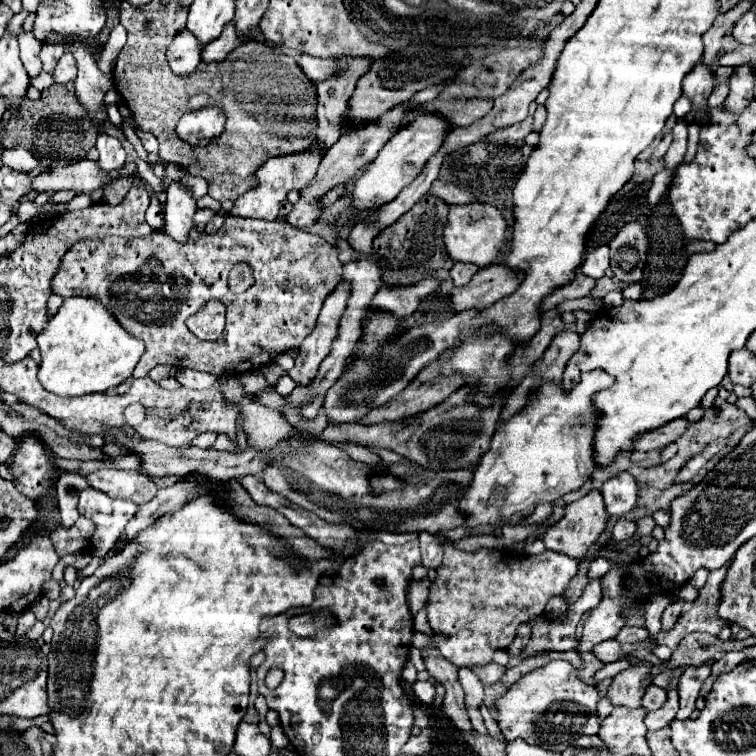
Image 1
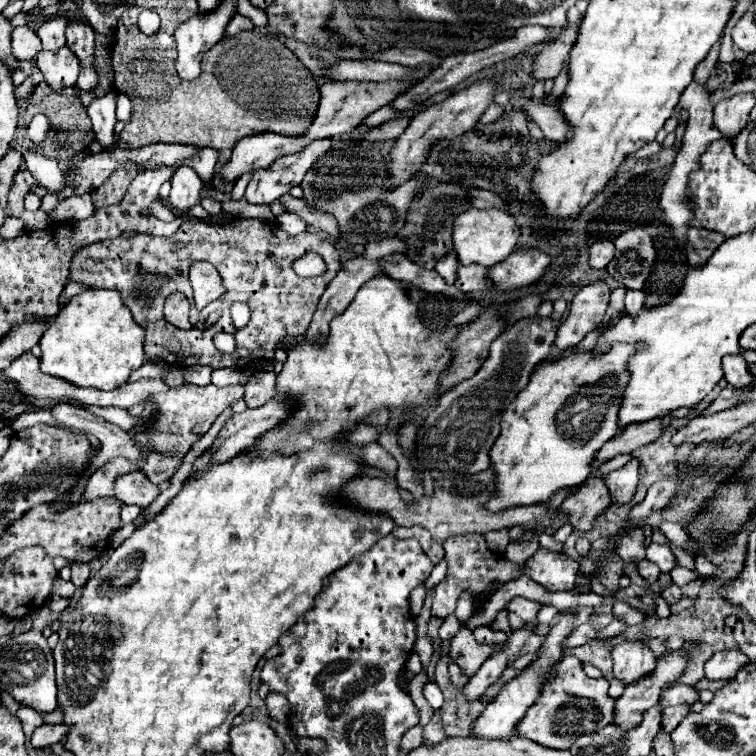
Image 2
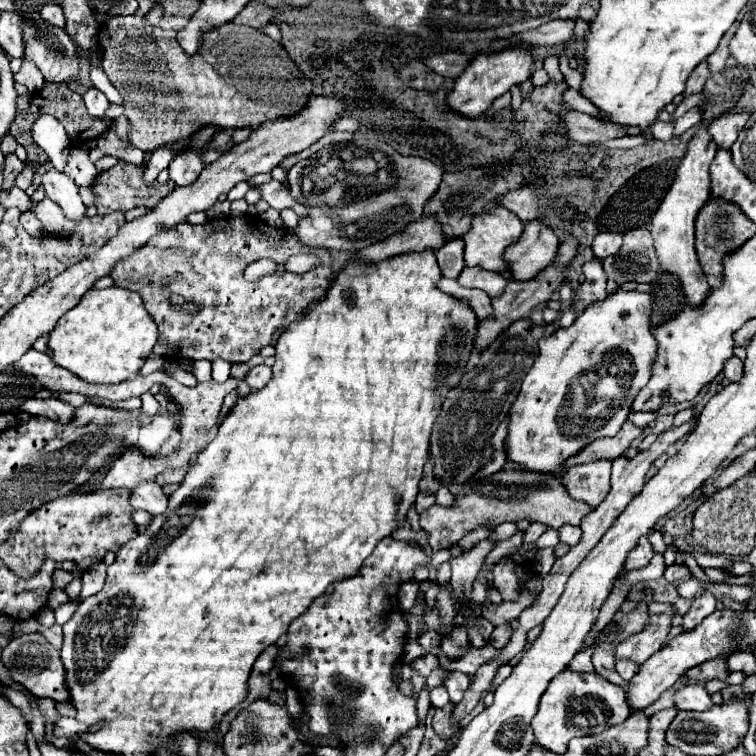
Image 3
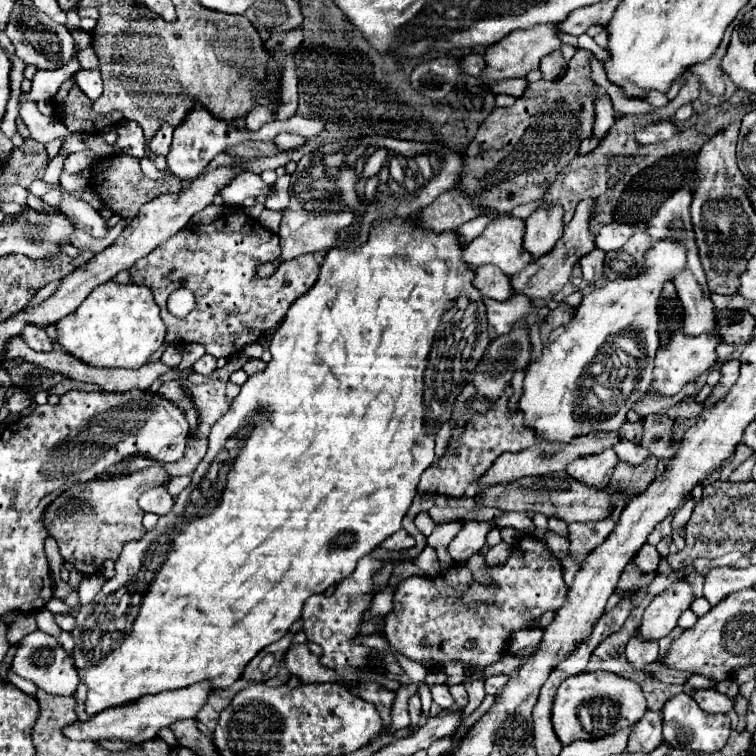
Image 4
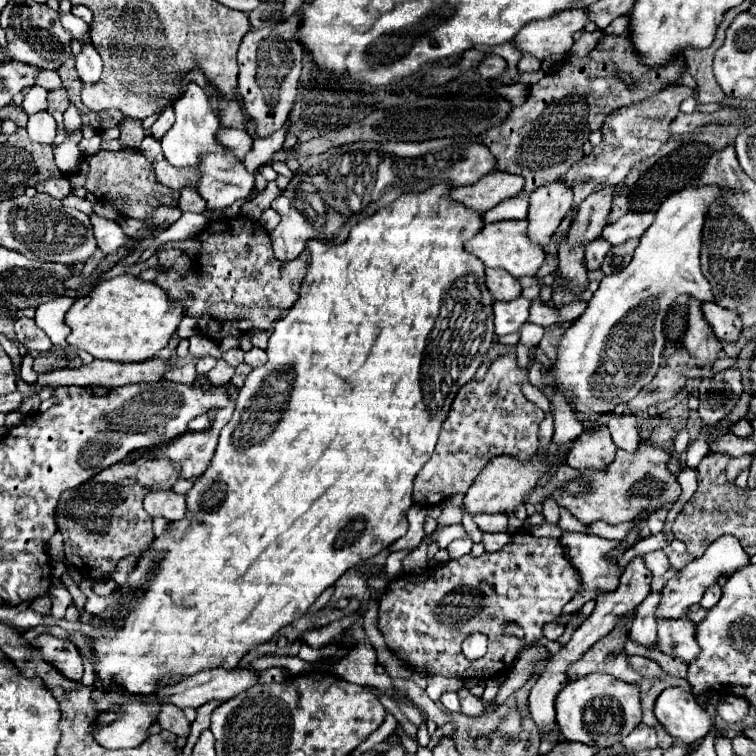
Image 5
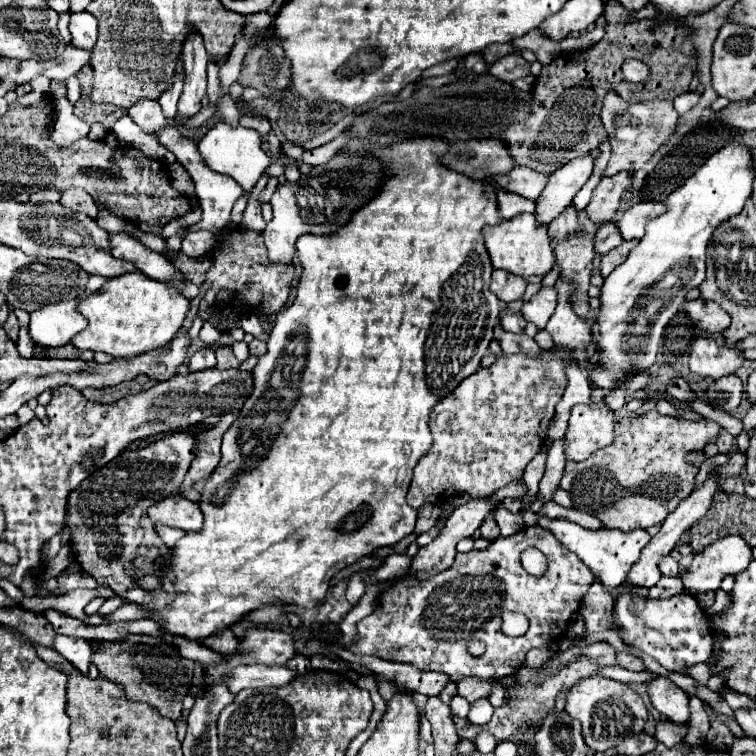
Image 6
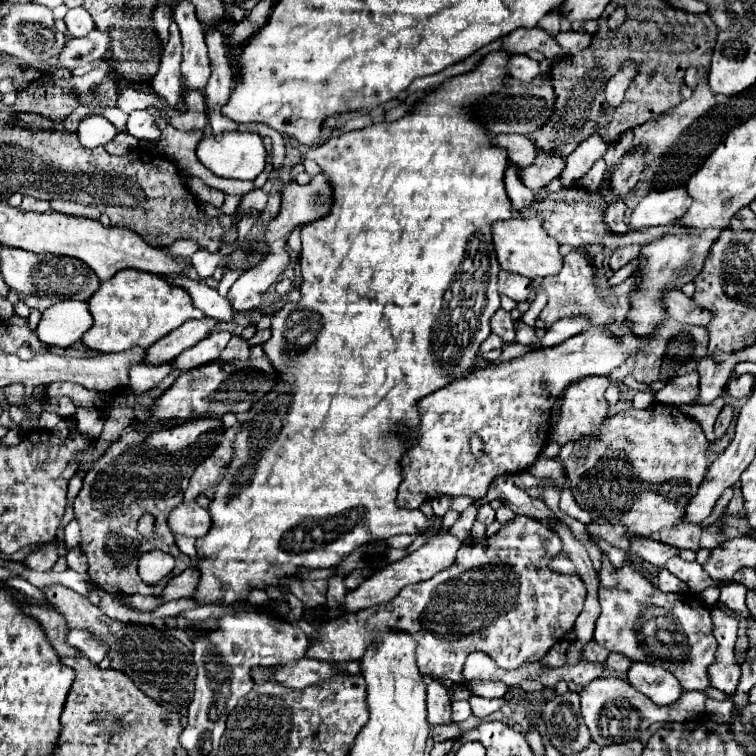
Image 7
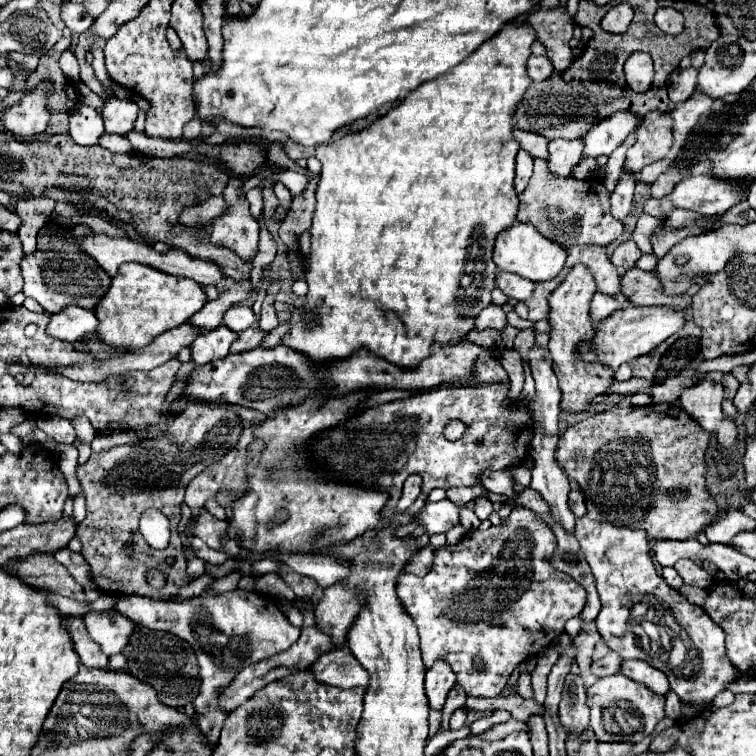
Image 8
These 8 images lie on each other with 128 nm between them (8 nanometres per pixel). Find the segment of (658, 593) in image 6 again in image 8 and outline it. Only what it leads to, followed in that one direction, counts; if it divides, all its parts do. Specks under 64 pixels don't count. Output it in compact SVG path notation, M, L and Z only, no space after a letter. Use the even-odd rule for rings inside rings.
M664 568L664 570L662 570L662 578L664 578L664 582L666 582L668 586L672 586L674 590L678 590L678 588L684 584L684 582L680 580L680 576L676 574L674 568Z

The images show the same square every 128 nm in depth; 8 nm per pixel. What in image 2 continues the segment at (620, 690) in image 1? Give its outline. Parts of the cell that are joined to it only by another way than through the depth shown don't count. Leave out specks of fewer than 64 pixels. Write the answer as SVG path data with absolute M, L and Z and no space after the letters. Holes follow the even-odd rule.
M624 640L612 650L612 658L614 678L624 684L632 684L644 676L650 676L652 668L656 668L656 656L644 642Z

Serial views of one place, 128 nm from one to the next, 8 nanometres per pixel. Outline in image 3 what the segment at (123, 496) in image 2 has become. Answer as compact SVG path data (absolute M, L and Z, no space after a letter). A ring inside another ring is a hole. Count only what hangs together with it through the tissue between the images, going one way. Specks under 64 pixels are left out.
M140 482L132 492L130 492L130 502L134 508L146 510L152 516L162 514L166 510L168 498L164 496L162 488L156 482Z

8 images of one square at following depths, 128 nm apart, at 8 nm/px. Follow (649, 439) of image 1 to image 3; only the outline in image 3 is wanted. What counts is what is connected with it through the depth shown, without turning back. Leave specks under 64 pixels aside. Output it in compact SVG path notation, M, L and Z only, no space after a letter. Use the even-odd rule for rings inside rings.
M630 420L624 422L624 426L620 428L620 432L612 438L598 438L592 444L588 444L582 452L578 452L576 456L568 458L566 468L576 466L576 464L588 464L594 460L614 460L618 458L630 444L634 438L638 438L644 432L644 428L638 428L636 424L632 424Z

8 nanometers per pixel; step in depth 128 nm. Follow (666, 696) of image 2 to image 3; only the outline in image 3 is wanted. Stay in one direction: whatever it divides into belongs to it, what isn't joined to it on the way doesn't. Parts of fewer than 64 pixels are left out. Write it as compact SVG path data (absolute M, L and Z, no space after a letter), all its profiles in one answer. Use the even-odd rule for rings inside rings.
M686 684L674 694L674 706L678 710L708 710L712 696L700 684Z

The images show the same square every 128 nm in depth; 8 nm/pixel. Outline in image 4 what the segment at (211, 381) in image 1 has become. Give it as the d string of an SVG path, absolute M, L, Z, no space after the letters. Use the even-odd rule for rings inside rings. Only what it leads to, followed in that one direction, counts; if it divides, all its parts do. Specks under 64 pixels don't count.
M204 354L200 360L194 362L192 370L198 372L198 374L204 374L204 376L206 376L206 374L212 374L212 372L216 370L216 358L210 356L210 354Z

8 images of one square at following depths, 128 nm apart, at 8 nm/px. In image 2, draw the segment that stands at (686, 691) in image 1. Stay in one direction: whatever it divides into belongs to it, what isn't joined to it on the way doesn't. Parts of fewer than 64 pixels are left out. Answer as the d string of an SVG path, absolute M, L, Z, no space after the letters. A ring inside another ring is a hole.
M664 708L664 720L662 720L662 730L664 732L672 732L678 724L680 724L680 720L682 720L682 716L684 714L688 714L690 712L690 708Z

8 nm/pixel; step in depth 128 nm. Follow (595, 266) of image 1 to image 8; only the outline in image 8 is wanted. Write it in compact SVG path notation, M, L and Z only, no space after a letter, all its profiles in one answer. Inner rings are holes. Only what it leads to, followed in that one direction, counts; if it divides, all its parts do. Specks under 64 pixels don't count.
M692 176L692 178L684 178L680 180L674 190L670 194L666 194L664 198L648 198L644 202L644 214L650 214L658 220L664 220L668 216L668 212L672 212L672 208L684 208L684 210L692 210L698 212L702 216L714 216L714 214L722 214L726 210L730 210L734 204L746 200L748 196L748 188L740 182L728 182L728 180L714 180L712 176Z

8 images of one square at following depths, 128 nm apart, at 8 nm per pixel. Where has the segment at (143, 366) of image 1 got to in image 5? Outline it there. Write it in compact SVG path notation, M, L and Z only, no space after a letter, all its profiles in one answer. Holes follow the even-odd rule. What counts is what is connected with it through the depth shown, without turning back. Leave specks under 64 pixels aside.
M220 216L210 220L194 238L158 246L156 268L160 268L160 274L154 284L168 292L168 300L180 300L182 314L196 318L198 330L220 344L226 338L226 324L230 322L236 322L236 332L242 328L270 330L296 302L308 262L302 258L292 262L276 260L264 226L246 216ZM190 294L194 296L192 300L188 298ZM242 320L250 324L240 324Z

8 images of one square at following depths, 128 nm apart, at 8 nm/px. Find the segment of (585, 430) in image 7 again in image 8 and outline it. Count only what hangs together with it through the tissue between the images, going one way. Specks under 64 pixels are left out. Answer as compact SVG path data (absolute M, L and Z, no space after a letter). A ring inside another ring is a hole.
M578 264L570 270L566 280L550 296L550 326L552 326L552 330L550 330L548 350L552 354L554 372L556 372L558 382L560 382L560 392L562 392L560 406L564 412L570 412L570 414L586 412L588 406L592 404L592 400L598 394L606 394L612 380L614 380L612 368L606 368L602 364L582 362L580 354L578 354L578 346L584 340L590 340L594 336L594 332L592 332L594 328L592 328L590 318L588 318L590 300L594 294L596 294L596 284L594 284L588 268Z

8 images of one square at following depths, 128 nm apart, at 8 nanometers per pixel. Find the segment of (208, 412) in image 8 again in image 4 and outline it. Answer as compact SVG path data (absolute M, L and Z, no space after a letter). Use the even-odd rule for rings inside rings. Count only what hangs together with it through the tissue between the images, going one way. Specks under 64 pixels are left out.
M146 468L130 476L74 484L68 492L60 494L46 508L44 526L58 542L58 550L64 562L70 562L80 574L92 576L100 570L104 560L116 560L126 542L138 540L146 534L142 528L144 512L138 506L138 496L148 488L166 484L168 478L168 474L158 474L156 468Z

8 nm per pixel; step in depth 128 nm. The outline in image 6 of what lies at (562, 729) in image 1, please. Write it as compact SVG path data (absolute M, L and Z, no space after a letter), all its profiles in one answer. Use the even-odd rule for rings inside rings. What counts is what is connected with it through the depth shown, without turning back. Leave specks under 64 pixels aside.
M590 676L590 678L578 680L568 690L564 710L582 724L584 742L594 752L616 748L622 740L642 732L648 720L648 710L642 698L628 684L622 684L604 676Z

